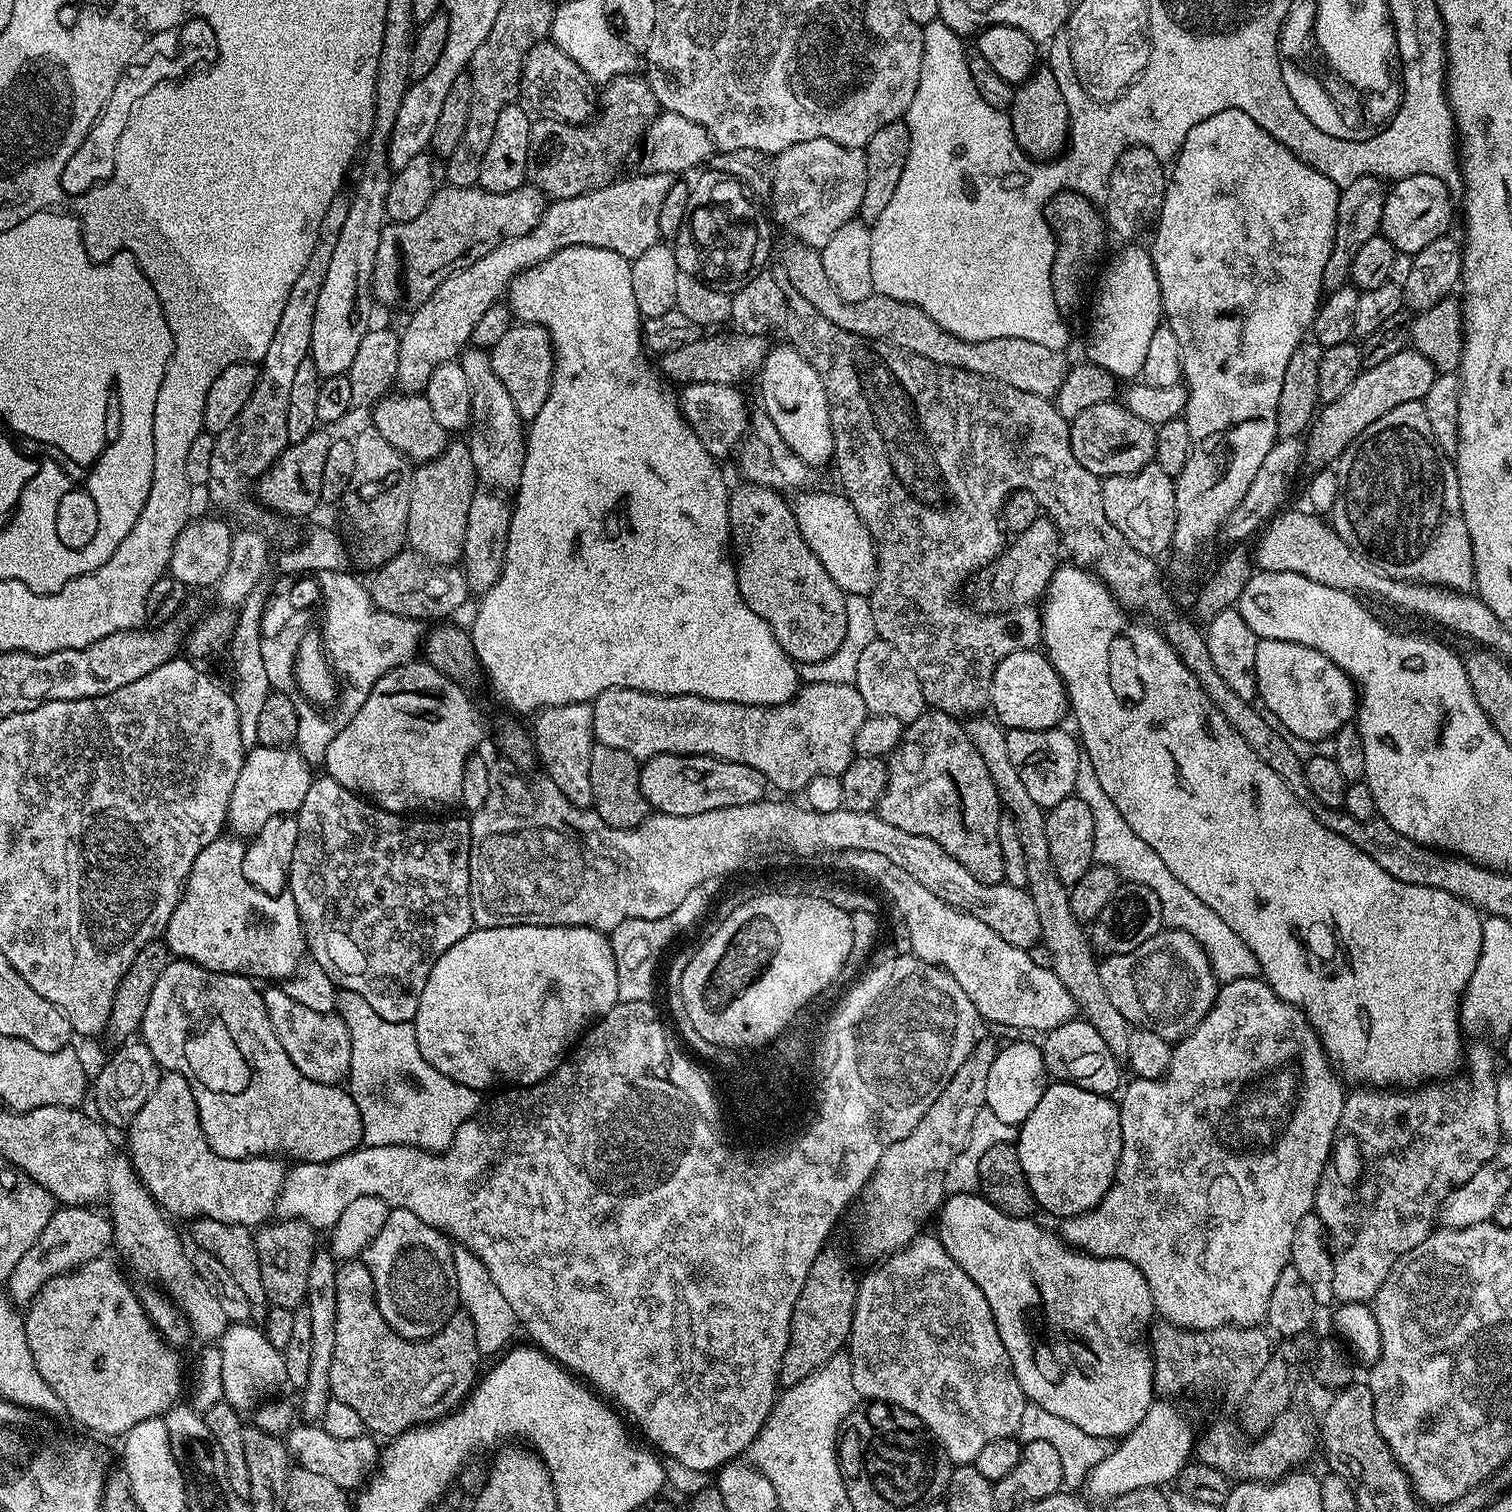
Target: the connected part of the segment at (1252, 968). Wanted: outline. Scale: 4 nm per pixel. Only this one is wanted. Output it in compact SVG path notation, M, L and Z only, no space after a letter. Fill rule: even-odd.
M1081 758L1078 762L1075 795L1081 796L1094 814L1092 858L1095 863L1110 866L1120 875L1121 881L1150 886L1150 890L1158 894L1164 924L1195 938L1204 948L1204 953L1212 963L1212 971L1221 981L1260 976L1258 958L1254 958L1250 946L1246 946L1246 942L1242 942L1242 938L1238 938L1238 934L1234 934L1234 930L1230 930L1230 926L1226 926L1226 922L1222 922L1222 918L1218 918L1218 914L1214 914L1214 910L1210 910L1210 906L1206 906L1202 898L1186 890L1186 886L1182 886L1182 882L1178 882L1174 874L1170 874L1166 862L1162 862L1162 858L1158 858L1158 854L1154 854L1154 850L1150 850L1150 846L1146 846L1146 842L1142 842L1142 838L1138 838L1138 834L1134 834L1130 826L1126 826L1126 818L1118 814L1118 806L1114 806L1106 790L1102 790L1094 774L1094 766L1087 758Z

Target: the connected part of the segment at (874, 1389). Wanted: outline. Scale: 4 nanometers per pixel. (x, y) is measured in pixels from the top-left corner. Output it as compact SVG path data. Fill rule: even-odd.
M939 1235L915 1236L905 1248L900 1248L893 1256L885 1256L883 1260L869 1268L872 1269L865 1276L861 1275L858 1280L852 1329L846 1345L846 1354L852 1360L852 1381L857 1397L868 1402L894 1404L896 1407L914 1414L924 1423L924 1427L927 1428L932 1439L939 1444L953 1465L975 1464L978 1453L988 1443L994 1442L994 1438L1016 1436L1020 1431L1026 1397L1018 1386L1018 1378L1012 1369L1010 1354L1006 1354L1006 1346L1002 1346L1002 1338L998 1334L998 1326L994 1322L990 1302L986 1302L986 1294L982 1294L982 1290L978 1290L974 1278L970 1278L970 1274L966 1274L966 1270L962 1270L962 1266L958 1266L958 1262L954 1262L954 1258L950 1258L950 1254L946 1254Z

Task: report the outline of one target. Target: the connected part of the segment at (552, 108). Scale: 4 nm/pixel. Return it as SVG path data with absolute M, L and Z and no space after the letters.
M548 38L535 44L530 54L526 54L520 75L520 96L528 99L527 103L533 109L536 107L540 111L537 113L564 120L568 124L589 123L598 111L597 85L588 79L574 58L567 56Z

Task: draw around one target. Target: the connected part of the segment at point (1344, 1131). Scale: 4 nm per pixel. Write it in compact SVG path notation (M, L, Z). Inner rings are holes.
M1476 1044L1467 1049L1466 1068L1468 1073L1453 1075L1451 1078L1441 1079L1439 1082L1429 1082L1419 1086L1413 1086L1407 1090L1393 1090L1392 1088L1374 1088L1371 1086L1360 1086L1349 1091L1344 1098L1342 1106L1342 1118L1338 1118L1338 1126L1334 1134L1332 1152L1328 1156L1328 1164L1324 1167L1324 1173L1320 1176L1320 1181L1316 1187L1316 1202L1314 1211L1324 1224L1324 1231L1330 1241L1330 1251L1334 1262L1334 1294L1340 1304L1358 1302L1366 1304L1375 1301L1378 1290L1382 1282L1386 1282L1386 1274L1394 1270L1394 1262L1402 1258L1418 1242L1426 1242L1426 1238L1434 1231L1438 1224L1440 1208L1444 1205L1445 1198L1450 1195L1462 1182L1467 1182L1473 1174L1478 1174L1490 1158L1500 1149L1502 1143L1502 1133L1500 1130L1500 1119L1498 1118L1498 1098L1496 1097L1496 1082L1498 1071L1496 1072L1496 1056L1484 1044Z

